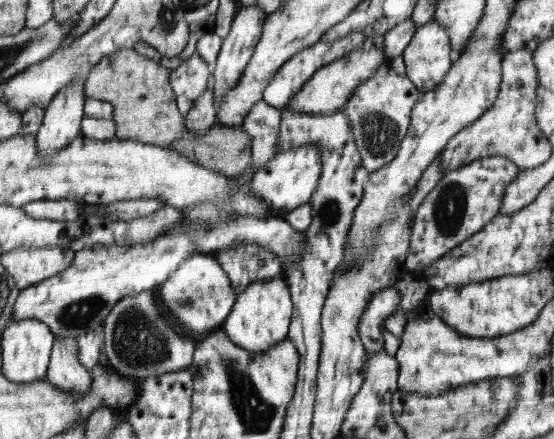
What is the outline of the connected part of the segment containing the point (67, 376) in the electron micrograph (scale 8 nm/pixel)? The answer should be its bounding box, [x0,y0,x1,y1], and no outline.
[46,337,93,400]

